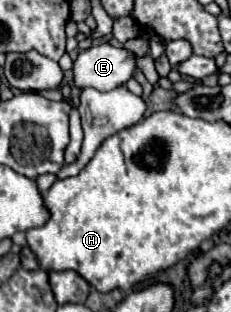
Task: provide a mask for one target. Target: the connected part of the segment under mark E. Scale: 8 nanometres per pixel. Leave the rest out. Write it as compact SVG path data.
M96 44L86 52L80 52L74 60L74 86L80 90L92 86L100 92L108 92L130 80L134 68L136 60L130 50L114 48L110 44Z

